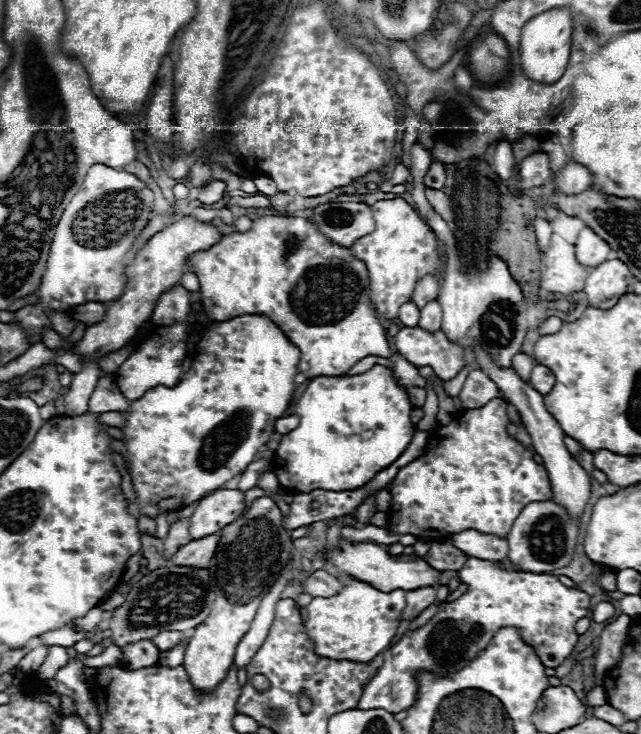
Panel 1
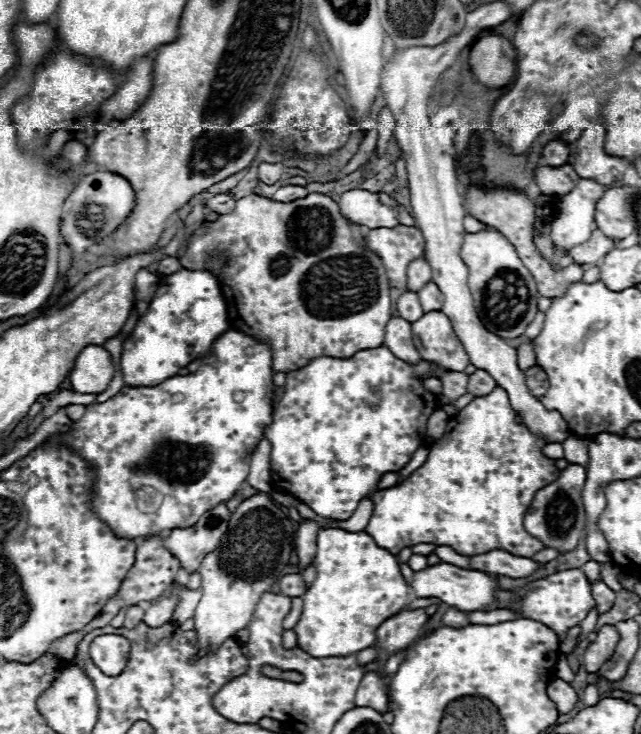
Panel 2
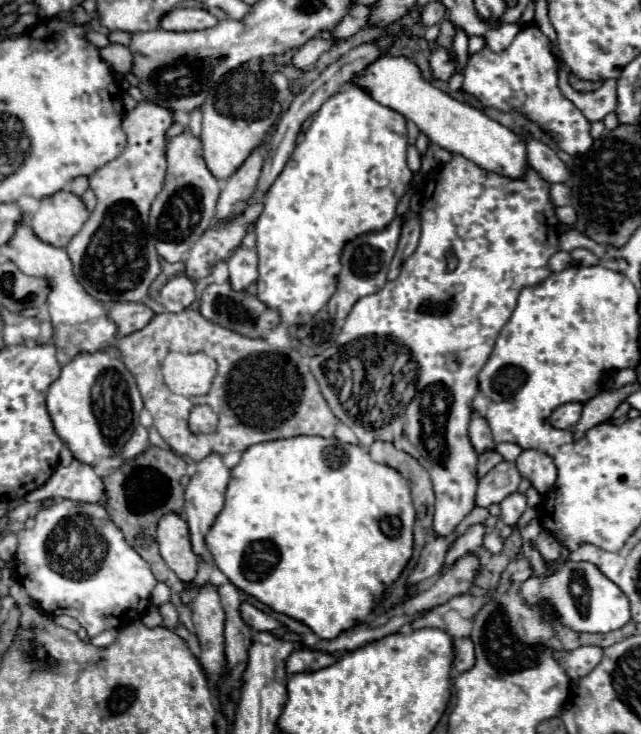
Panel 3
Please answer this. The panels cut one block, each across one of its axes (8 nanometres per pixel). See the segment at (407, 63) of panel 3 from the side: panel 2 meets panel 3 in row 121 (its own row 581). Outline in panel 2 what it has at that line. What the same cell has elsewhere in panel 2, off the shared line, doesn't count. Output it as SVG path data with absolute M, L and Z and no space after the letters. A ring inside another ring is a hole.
M440 562L436 566L428 566L420 572L414 572L410 588L412 588L414 596L418 596L418 598L440 598L448 606L456 606L460 610L472 612L472 610L486 610L486 606L490 606L494 602L494 590L498 590L498 584L486 572L466 570L466 568L458 568L454 564Z

